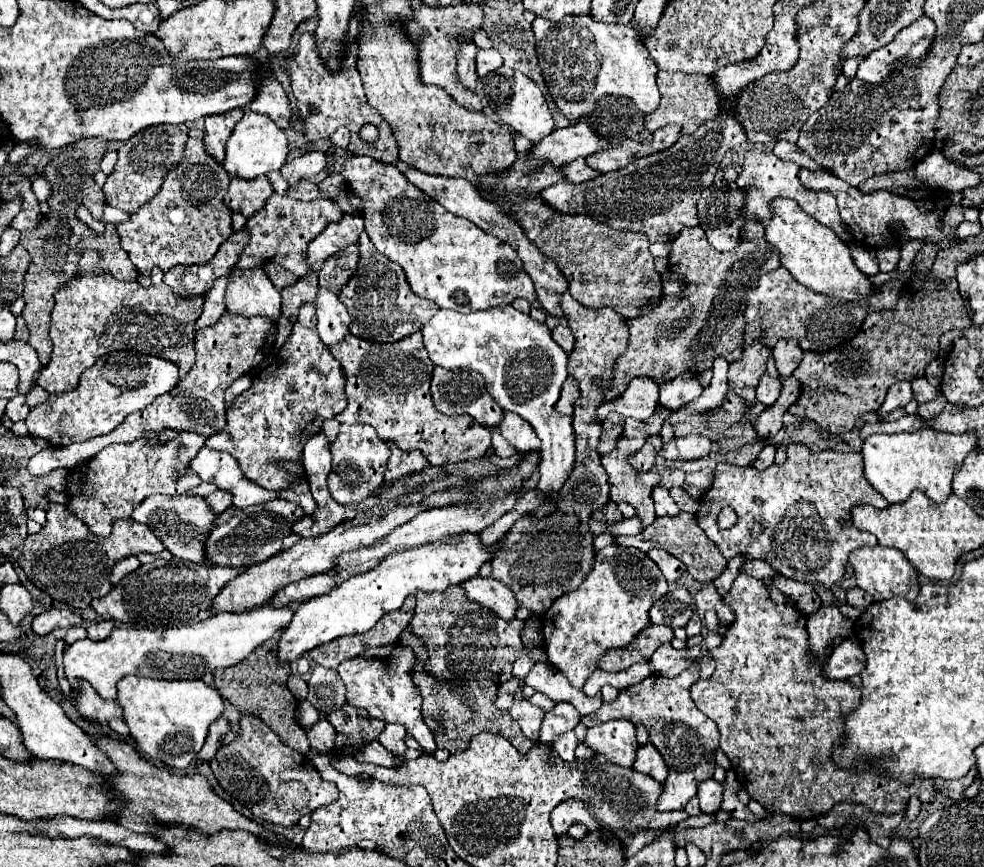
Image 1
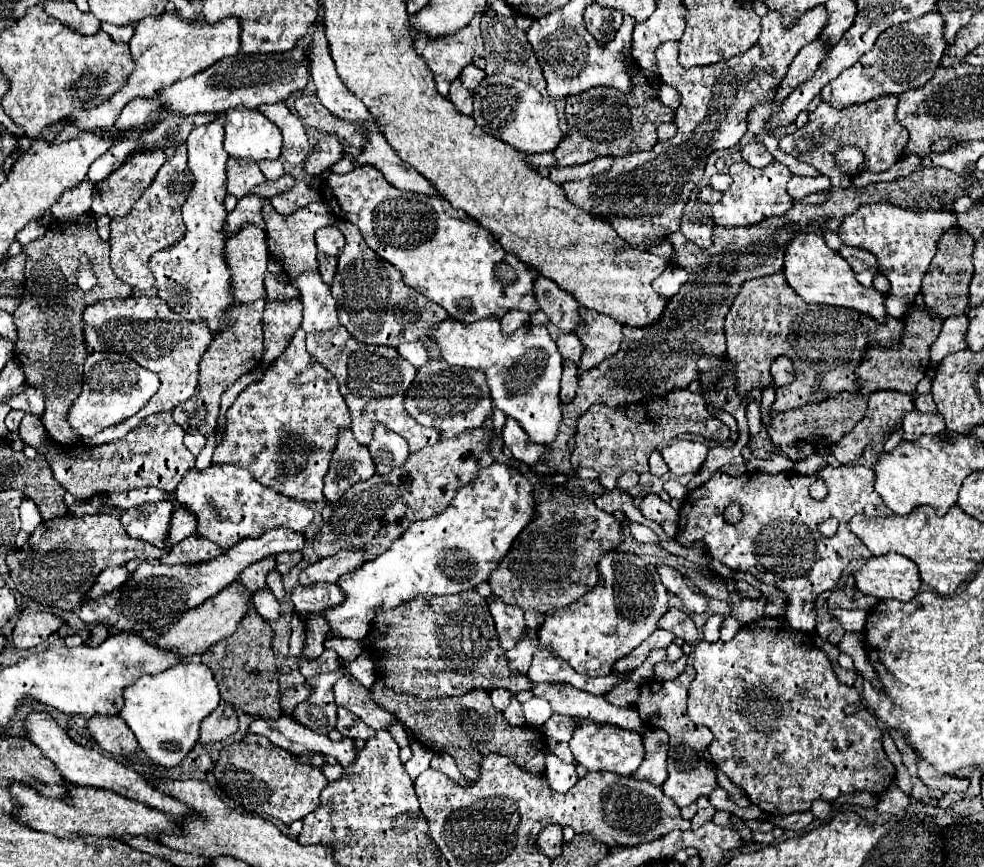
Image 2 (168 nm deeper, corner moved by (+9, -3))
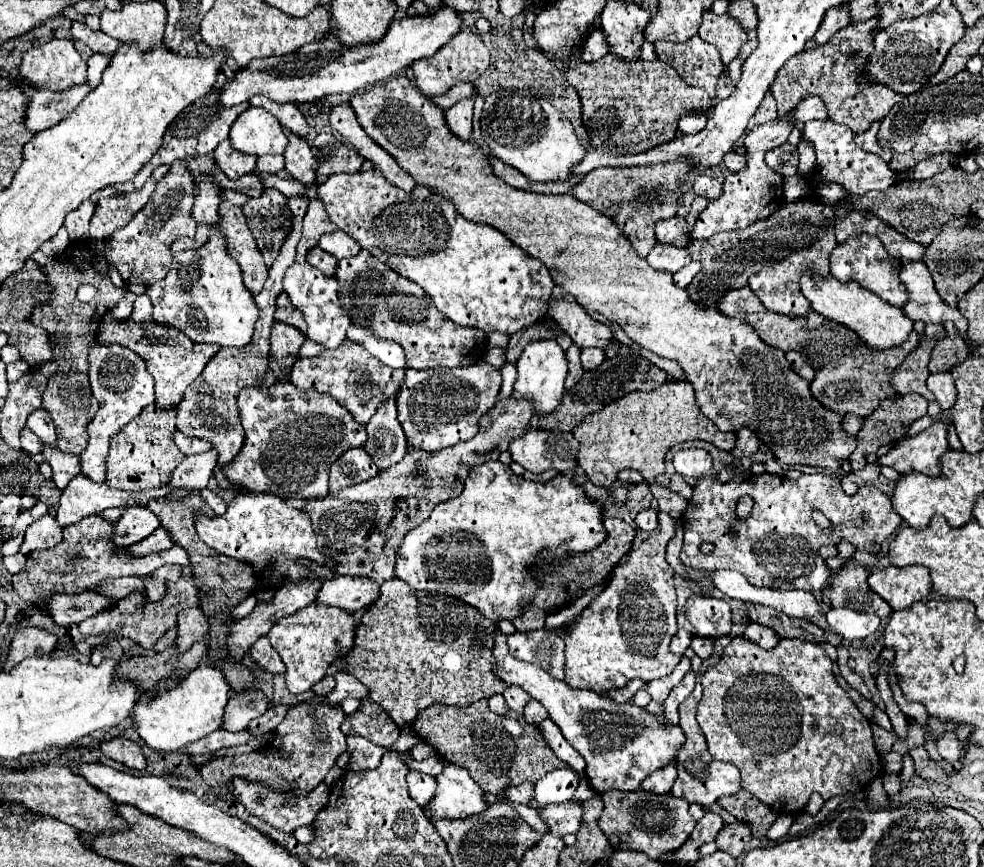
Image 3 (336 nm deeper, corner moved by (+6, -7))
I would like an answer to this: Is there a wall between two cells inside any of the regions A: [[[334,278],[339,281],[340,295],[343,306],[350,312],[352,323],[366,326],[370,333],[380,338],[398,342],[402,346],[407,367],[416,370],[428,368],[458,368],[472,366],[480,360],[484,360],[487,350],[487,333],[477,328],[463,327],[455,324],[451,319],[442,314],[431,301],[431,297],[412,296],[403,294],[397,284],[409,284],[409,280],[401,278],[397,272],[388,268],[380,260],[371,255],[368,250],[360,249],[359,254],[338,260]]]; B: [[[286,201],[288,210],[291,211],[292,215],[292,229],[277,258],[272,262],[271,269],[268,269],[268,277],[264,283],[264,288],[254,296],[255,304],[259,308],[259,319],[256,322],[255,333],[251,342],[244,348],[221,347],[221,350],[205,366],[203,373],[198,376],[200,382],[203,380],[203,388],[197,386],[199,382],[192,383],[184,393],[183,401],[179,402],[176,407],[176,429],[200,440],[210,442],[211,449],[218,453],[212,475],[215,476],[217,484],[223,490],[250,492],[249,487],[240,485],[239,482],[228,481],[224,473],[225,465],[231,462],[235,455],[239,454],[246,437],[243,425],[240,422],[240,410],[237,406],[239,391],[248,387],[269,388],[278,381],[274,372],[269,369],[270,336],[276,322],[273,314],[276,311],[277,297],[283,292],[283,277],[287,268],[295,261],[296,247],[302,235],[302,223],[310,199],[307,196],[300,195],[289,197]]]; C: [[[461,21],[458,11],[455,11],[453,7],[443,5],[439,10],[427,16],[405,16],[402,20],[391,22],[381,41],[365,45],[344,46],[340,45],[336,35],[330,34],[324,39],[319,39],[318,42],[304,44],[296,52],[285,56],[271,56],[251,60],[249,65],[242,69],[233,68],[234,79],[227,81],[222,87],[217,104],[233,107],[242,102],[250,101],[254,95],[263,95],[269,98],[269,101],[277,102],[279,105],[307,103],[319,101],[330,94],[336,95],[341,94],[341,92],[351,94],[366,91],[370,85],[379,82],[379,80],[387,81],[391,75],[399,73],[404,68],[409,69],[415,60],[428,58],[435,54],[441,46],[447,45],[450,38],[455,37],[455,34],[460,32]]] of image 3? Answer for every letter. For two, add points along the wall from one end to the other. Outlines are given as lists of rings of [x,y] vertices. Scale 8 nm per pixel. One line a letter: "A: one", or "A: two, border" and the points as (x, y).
A: one
B: one
C: one

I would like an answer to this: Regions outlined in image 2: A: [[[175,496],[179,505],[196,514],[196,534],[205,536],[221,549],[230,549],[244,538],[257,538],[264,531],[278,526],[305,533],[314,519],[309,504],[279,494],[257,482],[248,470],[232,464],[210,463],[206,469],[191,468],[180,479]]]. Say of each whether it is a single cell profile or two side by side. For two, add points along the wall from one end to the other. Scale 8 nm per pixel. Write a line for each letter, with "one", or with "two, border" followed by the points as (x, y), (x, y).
A: one

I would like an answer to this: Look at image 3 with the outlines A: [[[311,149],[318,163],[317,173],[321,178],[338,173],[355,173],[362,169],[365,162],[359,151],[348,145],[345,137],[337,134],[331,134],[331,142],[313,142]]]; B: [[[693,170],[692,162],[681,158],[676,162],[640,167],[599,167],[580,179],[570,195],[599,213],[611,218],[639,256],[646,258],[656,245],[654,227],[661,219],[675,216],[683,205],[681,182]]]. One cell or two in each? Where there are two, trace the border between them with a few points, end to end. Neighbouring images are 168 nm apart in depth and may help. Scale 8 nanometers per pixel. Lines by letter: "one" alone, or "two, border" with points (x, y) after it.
A: one
B: one

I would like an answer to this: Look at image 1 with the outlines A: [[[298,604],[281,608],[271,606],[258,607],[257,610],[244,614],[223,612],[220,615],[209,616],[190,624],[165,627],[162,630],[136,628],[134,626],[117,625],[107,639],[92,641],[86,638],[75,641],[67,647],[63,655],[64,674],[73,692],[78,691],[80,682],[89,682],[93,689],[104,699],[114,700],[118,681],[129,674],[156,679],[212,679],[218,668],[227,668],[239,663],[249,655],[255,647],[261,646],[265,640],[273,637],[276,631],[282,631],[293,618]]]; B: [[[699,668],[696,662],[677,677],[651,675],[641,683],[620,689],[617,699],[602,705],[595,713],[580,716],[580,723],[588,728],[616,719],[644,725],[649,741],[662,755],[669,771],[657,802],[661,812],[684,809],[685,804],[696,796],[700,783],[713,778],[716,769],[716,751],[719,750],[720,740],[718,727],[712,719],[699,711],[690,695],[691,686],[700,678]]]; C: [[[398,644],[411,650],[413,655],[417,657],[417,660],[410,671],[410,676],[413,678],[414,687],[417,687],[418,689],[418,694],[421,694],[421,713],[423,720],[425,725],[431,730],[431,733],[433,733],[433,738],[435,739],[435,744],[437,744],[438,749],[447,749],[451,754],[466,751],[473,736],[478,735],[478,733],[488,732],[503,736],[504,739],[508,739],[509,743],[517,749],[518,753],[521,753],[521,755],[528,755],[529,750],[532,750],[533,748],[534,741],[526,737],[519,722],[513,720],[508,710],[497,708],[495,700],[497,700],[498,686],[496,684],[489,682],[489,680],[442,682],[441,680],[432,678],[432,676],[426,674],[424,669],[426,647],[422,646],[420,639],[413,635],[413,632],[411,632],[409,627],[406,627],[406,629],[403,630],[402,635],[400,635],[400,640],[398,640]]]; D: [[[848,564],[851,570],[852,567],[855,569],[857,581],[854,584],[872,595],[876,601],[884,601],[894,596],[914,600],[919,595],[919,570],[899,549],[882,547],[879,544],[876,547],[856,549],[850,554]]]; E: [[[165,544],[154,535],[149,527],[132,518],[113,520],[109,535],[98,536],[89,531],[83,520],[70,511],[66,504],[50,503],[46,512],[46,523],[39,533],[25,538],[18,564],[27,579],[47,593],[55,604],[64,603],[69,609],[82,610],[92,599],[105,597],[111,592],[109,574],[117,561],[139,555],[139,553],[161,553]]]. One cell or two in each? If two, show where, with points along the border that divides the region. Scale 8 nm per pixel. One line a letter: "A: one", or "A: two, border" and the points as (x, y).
A: one
B: one
C: one
D: one
E: one

